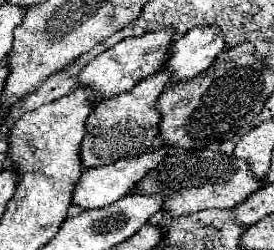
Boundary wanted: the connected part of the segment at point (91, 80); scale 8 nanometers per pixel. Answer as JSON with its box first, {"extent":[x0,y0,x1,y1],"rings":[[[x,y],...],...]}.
{"extent":[78,26,174,100],"rings":[[[158,26],[152,32],[146,32],[142,36],[134,36],[134,38],[124,38],[122,42],[118,42],[114,48],[98,54],[94,60],[90,60],[90,64],[80,72],[78,82],[82,86],[92,88],[94,92],[94,100],[106,100],[112,96],[118,96],[122,92],[128,92],[134,88],[136,82],[144,80],[146,76],[154,74],[158,68],[162,68],[162,64],[168,60],[170,56],[170,48],[174,42],[174,28],[162,28]]]}

